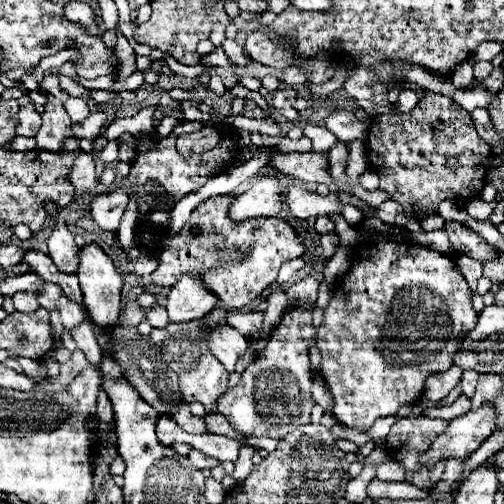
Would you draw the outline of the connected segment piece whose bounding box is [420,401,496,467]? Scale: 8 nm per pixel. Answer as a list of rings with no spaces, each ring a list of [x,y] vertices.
[[[490,401],[476,411],[470,409],[448,423],[446,431],[436,437],[432,447],[420,457],[420,463],[432,467],[440,459],[464,459],[474,453],[488,435],[492,435],[494,427],[496,411],[492,411]]]

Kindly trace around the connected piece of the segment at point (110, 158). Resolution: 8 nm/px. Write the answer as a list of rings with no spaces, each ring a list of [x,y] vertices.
[[[110,141],[106,147],[98,154],[104,161],[110,163],[118,159],[119,143],[117,141]]]

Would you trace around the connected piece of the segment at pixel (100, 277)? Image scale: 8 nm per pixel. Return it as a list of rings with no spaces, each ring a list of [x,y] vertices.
[[[96,243],[84,245],[78,255],[78,279],[82,287],[82,297],[88,313],[92,315],[94,323],[100,327],[110,327],[118,321],[118,311],[120,311],[120,291],[122,291],[122,277],[116,271],[112,259],[98,247]]]

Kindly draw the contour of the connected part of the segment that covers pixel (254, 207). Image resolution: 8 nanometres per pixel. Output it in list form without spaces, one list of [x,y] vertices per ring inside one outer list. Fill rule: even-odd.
[[[268,171],[258,175],[258,181],[246,193],[236,197],[236,203],[230,207],[230,217],[234,221],[246,221],[252,217],[272,217],[282,209],[284,187],[280,175]]]

